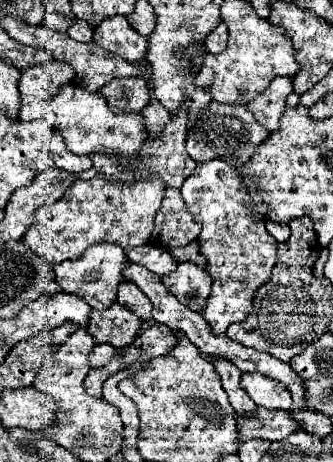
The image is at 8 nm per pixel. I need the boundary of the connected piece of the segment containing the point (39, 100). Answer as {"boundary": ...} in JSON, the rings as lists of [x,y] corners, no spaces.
{"boundary":[[[51,61],[51,63],[35,65],[21,71],[19,119],[23,121],[49,119],[51,97],[55,97],[55,91],[61,89],[65,83],[71,83],[73,77],[75,77],[75,71],[71,69],[71,65],[61,63],[61,61]]]}

